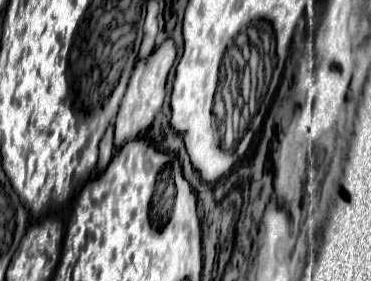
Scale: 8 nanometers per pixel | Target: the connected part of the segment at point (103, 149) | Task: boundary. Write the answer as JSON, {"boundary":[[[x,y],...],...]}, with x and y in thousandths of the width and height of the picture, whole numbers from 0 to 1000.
{"boundary":[[[294,445],[283,480],[278,480],[278,495],[272,495],[272,509],[267,509],[267,573],[261,573],[261,609],[267,616],[294,587],[294,573],[305,559],[305,537],[310,537],[310,516],[305,516],[305,445]]]}

